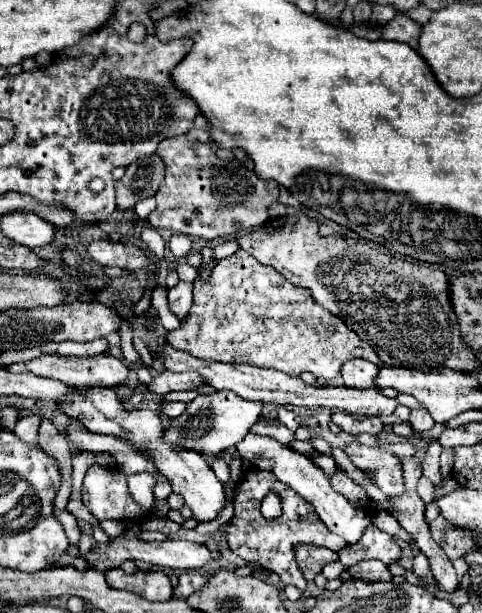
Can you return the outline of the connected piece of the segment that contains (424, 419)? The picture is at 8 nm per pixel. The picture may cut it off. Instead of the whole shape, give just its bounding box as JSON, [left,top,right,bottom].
[408,408,434,430]

